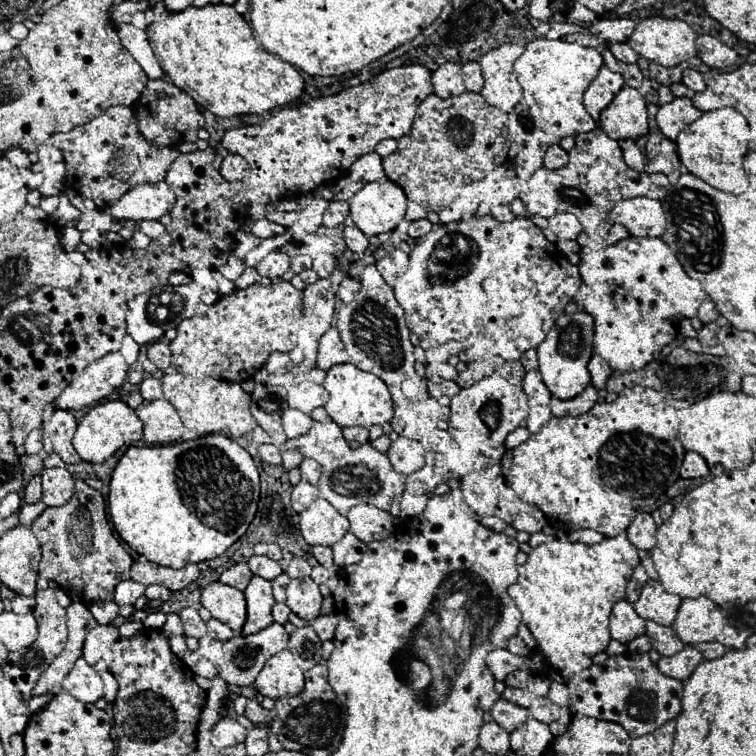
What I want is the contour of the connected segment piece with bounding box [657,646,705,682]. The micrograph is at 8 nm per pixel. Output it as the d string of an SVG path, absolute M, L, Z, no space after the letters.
M685 646L675 656L661 658L661 662L657 662L657 668L663 674L671 676L671 678L677 678L681 682L687 682L691 678L691 674L695 672L695 668L699 664L703 664L703 662L705 662L705 658L703 658L703 654L695 646Z

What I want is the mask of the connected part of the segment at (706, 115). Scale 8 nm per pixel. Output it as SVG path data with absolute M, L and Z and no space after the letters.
M735 108L711 110L703 112L699 120L687 126L677 136L677 150L687 172L699 176L709 186L727 192L727 194L743 194L749 188L749 176L743 170L743 156L749 150L749 126L747 120Z

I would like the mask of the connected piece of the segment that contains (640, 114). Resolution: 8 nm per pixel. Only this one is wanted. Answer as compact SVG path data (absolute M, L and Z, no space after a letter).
M623 86L615 100L601 112L599 122L613 140L647 134L649 116L643 94L631 86Z

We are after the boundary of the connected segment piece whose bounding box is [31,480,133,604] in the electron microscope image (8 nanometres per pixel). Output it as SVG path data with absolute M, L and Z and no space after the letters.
M77 480L71 502L59 508L45 508L31 528L43 550L39 574L49 582L59 584L71 600L83 604L91 604L95 600L111 600L115 586L129 578L133 560L107 526L103 496L89 488L85 482Z

